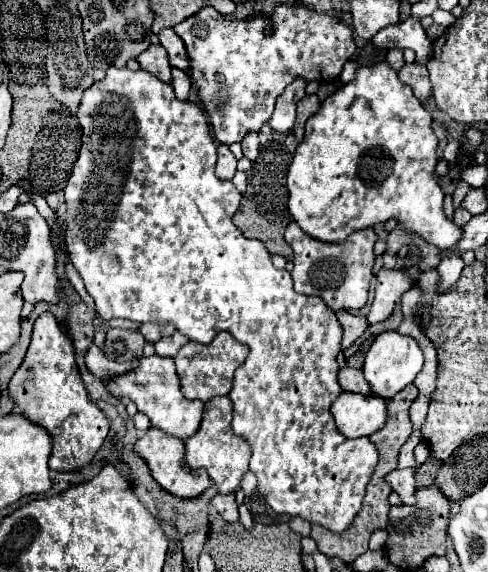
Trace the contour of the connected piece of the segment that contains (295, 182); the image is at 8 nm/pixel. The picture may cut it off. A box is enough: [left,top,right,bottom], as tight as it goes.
[287,62,465,292]

